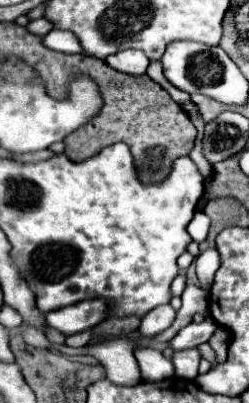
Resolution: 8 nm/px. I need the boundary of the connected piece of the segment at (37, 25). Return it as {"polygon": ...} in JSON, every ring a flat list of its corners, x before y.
{"polygon":[[39,17,39,19,33,19,29,25,29,31,33,31,35,35,47,35,51,29,53,29,53,23,45,17]]}

